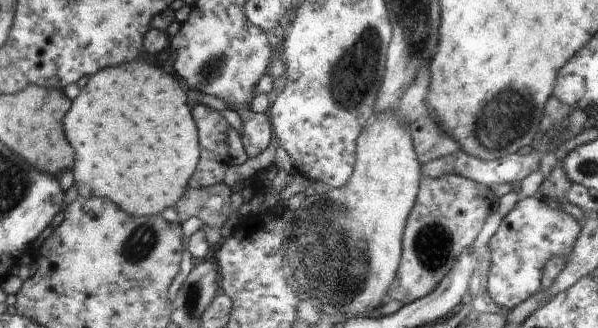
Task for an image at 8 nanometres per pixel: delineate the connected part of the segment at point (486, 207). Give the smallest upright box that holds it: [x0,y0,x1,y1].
[388,175,495,303]

